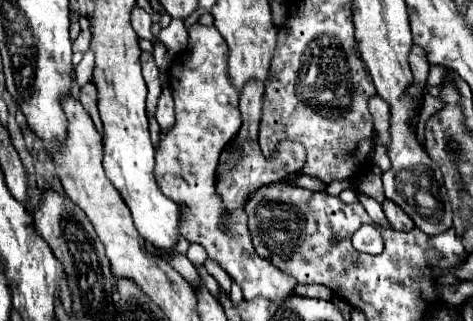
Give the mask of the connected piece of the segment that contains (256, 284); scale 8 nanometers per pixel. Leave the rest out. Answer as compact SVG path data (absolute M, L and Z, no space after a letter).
M195 22L189 28L189 46L181 54L183 62L179 66L169 66L169 88L175 100L175 124L165 134L161 134L161 142L155 148L155 180L161 192L179 204L179 232L187 242L201 244L211 260L217 260L229 276L243 288L243 296L253 300L255 296L265 296L273 302L281 302L293 294L297 280L293 276L281 272L271 262L257 256L251 234L247 230L245 210L225 212L225 204L221 204L221 196L217 196L217 160L225 148L225 144L239 132L241 114L239 114L239 92L229 84L229 68L227 68L227 48L225 38L217 32L215 26L203 26Z

